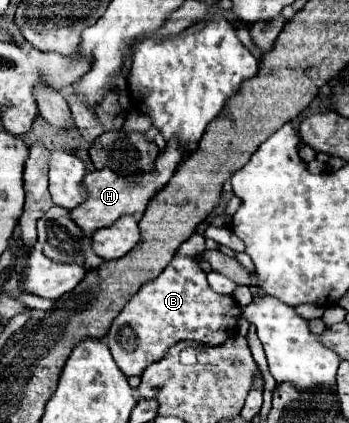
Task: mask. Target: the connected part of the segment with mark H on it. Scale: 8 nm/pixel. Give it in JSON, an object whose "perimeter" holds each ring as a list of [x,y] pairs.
{"perimeter":[[[171,140],[171,142],[167,142],[167,148],[163,152],[159,152],[157,172],[153,172],[153,176],[135,176],[133,180],[125,180],[125,176],[117,176],[115,172],[109,172],[109,168],[87,174],[85,186],[89,190],[89,198],[81,206],[71,210],[71,218],[79,224],[79,228],[83,228],[83,232],[87,236],[91,236],[95,230],[111,226],[125,214],[143,214],[147,208],[147,202],[171,180],[171,176],[177,170],[183,156],[185,156],[185,148],[181,144],[177,144],[177,140]]]}

